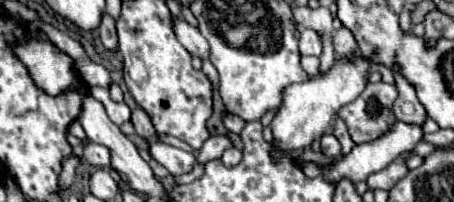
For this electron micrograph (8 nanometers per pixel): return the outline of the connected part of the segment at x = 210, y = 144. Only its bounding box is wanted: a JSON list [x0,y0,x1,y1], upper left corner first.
[197,135,231,165]

